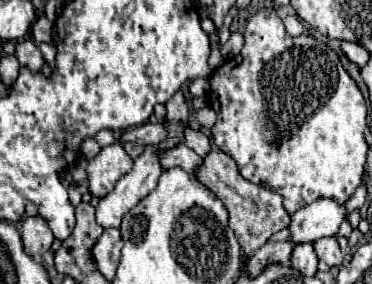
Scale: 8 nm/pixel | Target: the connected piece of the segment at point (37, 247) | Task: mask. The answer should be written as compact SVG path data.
M39 214L27 216L21 222L21 238L23 238L25 252L33 258L41 258L41 254L49 252L53 244L53 232Z

